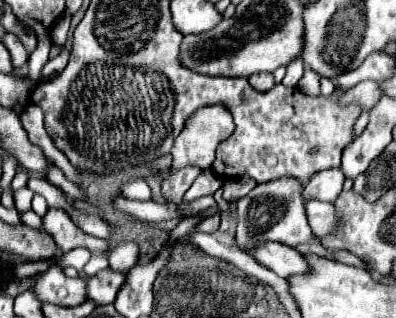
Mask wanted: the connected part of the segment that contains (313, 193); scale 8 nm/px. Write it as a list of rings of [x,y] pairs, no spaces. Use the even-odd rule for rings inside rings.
[[[340,168],[322,170],[320,174],[312,174],[312,178],[308,180],[308,186],[304,190],[304,196],[306,196],[306,200],[320,200],[320,202],[334,204],[338,194],[342,192],[344,180],[346,178]]]

